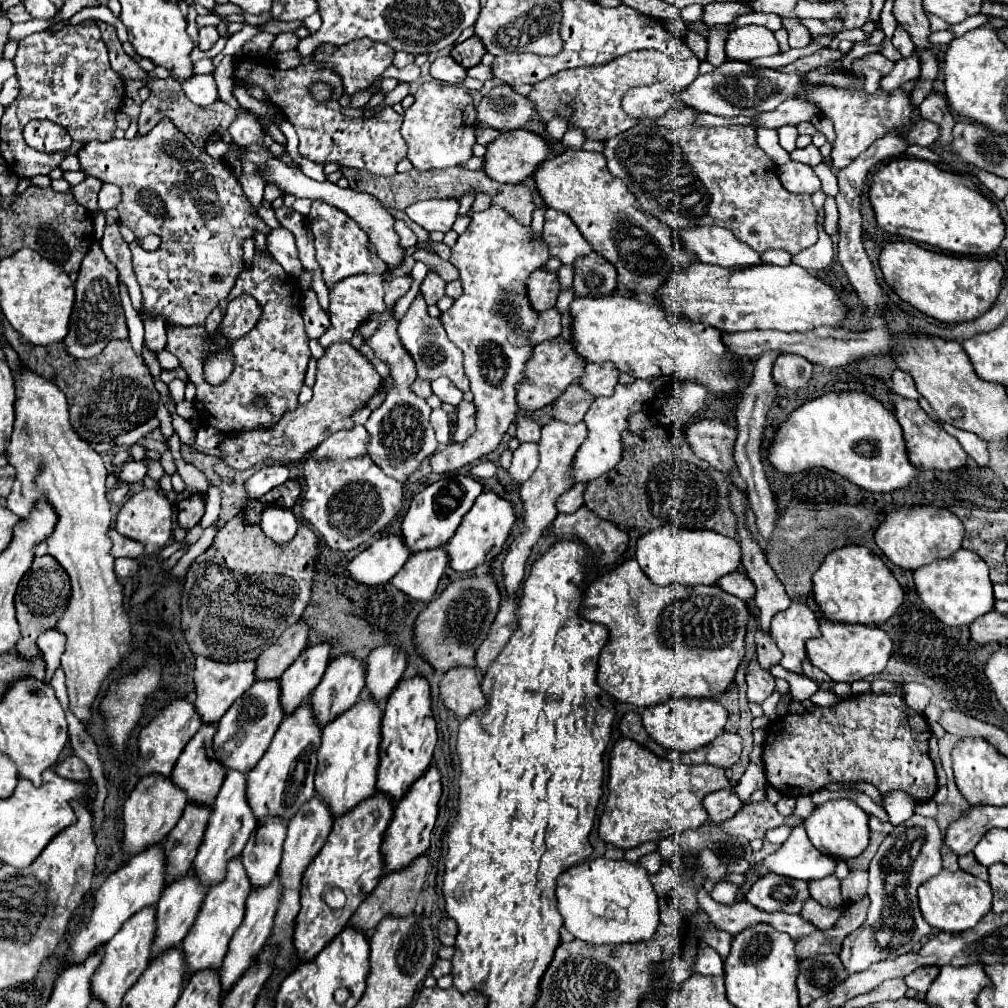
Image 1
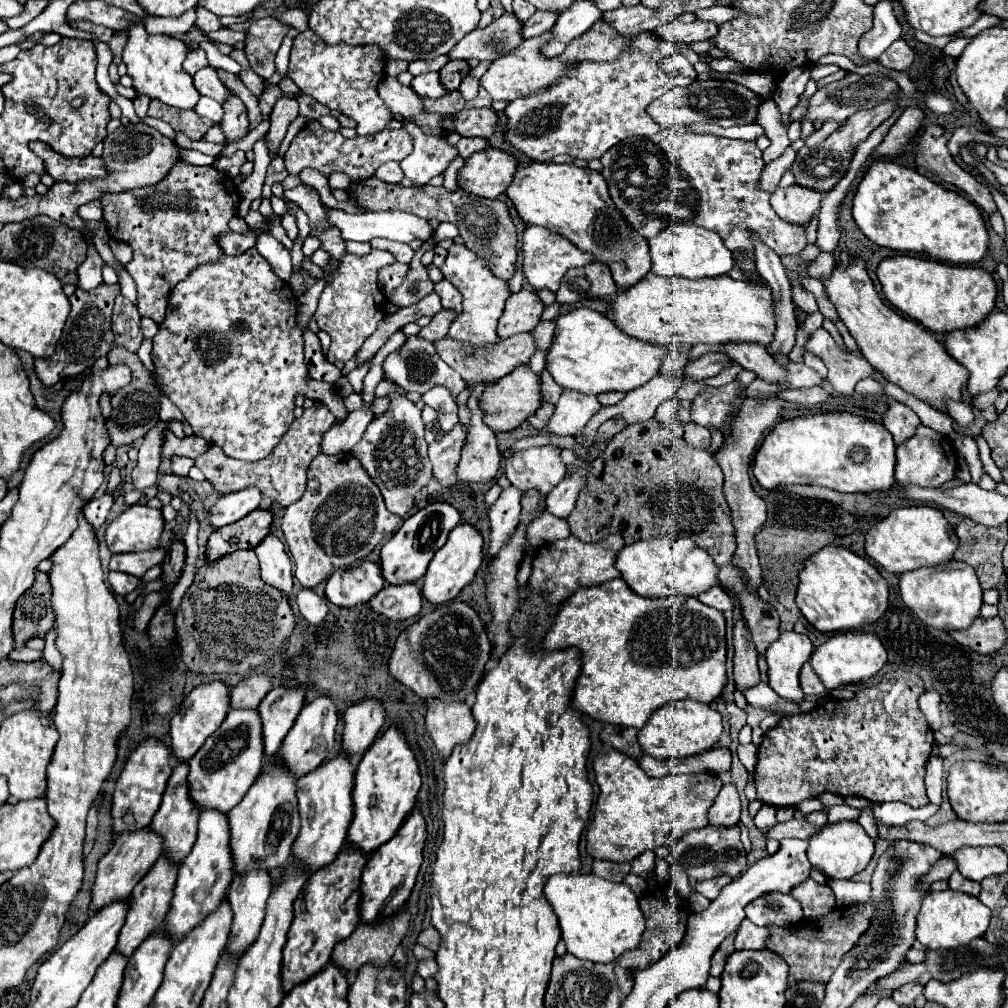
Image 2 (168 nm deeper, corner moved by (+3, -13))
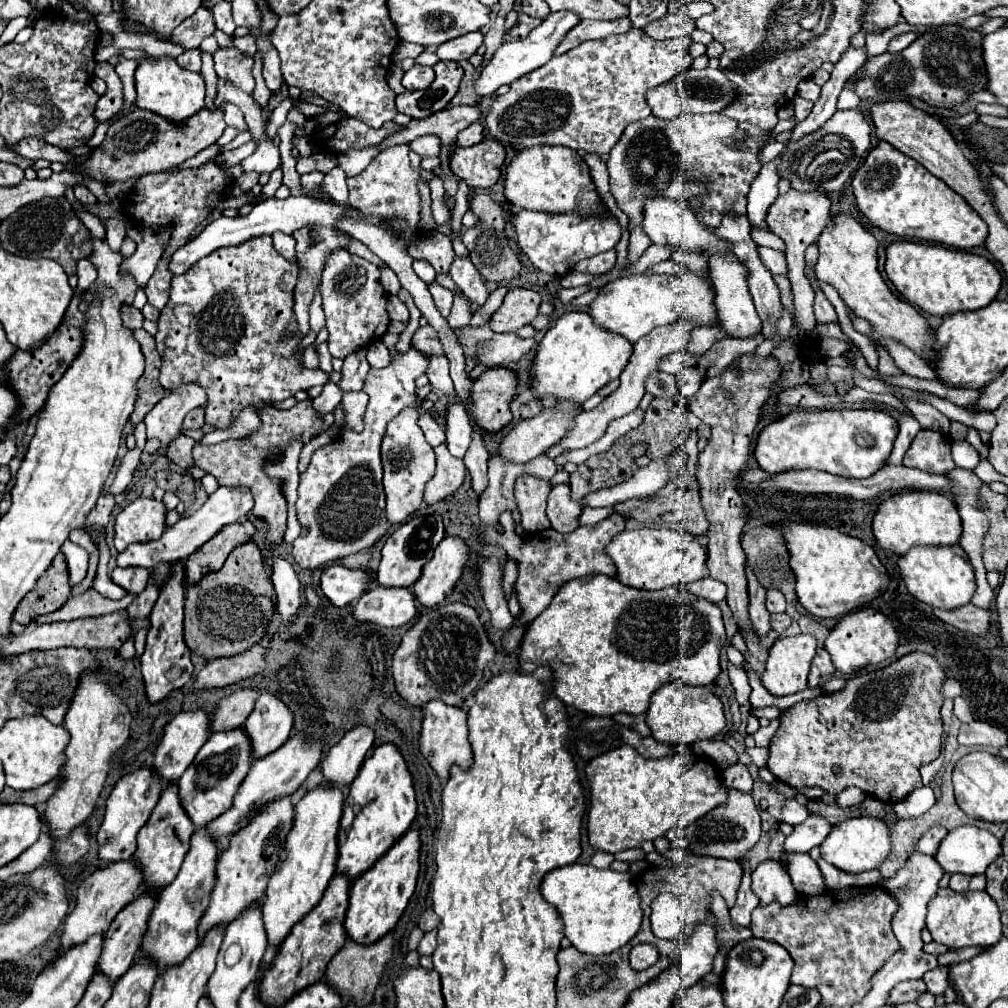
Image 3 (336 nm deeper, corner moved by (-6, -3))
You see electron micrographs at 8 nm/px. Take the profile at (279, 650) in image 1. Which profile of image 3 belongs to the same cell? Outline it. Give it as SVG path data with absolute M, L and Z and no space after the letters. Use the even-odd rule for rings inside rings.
M240 688L228 698L224 698L212 714L210 732L226 732L242 726L248 714L252 712L256 698L258 698L258 690L254 688Z

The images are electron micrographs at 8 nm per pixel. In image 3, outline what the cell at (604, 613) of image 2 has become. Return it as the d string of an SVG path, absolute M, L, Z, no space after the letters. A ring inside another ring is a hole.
M598 574L574 578L560 586L550 606L526 628L518 660L520 670L528 674L532 674L534 668L548 666L552 670L552 688L556 698L586 714L644 714L650 696L666 682L682 680L690 686L710 686L720 674L722 646L726 646L726 632L716 604L694 598L682 588L670 586L648 592Z

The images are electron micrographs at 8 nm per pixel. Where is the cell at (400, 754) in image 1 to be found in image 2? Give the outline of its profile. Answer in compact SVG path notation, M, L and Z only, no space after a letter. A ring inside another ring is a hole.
M389 726L363 754L357 766L357 780L353 788L353 802L355 814L349 826L347 842L355 844L363 852L373 852L399 830L407 814L415 806L415 796L421 788L421 774L417 758L407 742L403 728Z

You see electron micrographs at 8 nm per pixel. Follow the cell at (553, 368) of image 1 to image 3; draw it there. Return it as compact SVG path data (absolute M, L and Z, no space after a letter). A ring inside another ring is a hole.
M488 368L472 386L470 414L484 432L500 432L512 422L510 400L516 394L516 374L508 368Z

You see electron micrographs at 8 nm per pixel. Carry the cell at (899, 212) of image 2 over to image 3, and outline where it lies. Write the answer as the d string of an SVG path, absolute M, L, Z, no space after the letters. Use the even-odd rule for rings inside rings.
M880 142L870 150L868 158L852 178L852 190L860 212L884 232L938 242L960 250L980 246L988 236L986 222L960 194L888 142Z

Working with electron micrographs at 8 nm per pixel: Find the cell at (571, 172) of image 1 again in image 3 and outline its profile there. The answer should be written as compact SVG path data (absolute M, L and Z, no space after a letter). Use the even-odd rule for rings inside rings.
M532 146L520 150L506 168L504 196L510 204L524 210L540 210L552 214L578 212L582 216L604 212L604 202L596 192L584 158L566 146Z

